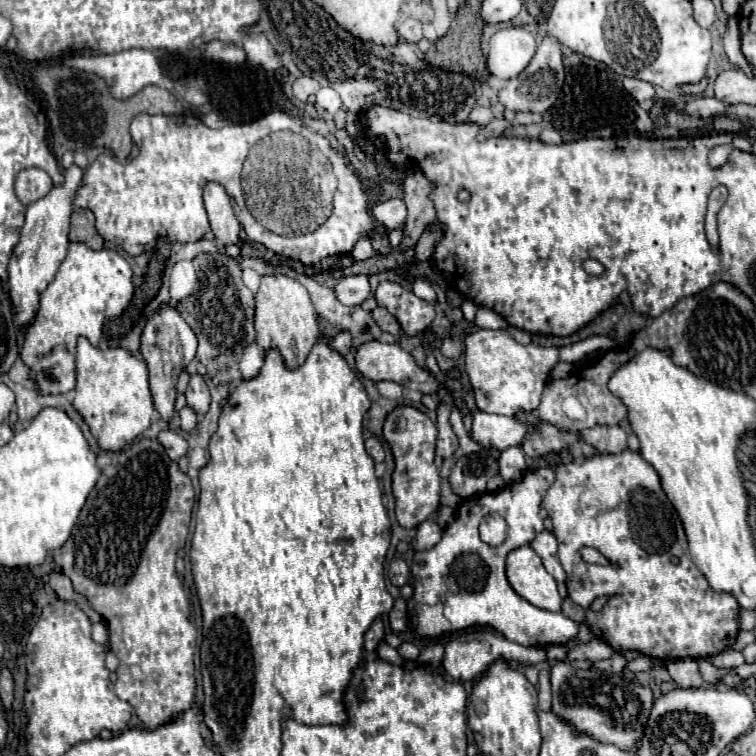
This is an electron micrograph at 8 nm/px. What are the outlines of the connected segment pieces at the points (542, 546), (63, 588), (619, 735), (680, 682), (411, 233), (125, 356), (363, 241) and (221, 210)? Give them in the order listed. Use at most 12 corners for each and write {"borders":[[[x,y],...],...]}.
{"borders":[[[540,531],[530,547],[546,571],[562,583],[566,573],[558,559],[558,543],[550,531]],[[64,573],[50,574],[50,587],[60,599],[74,601],[92,623],[102,617],[90,607],[88,599],[74,591]],[[552,667],[552,711],[632,751],[650,689],[600,669]],[[694,659],[672,661],[668,671],[678,687],[694,687]],[[420,171],[406,175],[408,207],[400,251],[418,243],[436,219],[430,181]],[[80,339],[72,405],[100,449],[150,427],[140,355]],[[362,237],[356,242],[352,256],[371,254],[371,240]],[[218,183],[204,187],[204,207],[216,239],[238,243],[232,199]]]}

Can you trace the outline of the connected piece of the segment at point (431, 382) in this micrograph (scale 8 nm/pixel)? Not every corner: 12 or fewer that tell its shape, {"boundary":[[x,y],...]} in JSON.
{"boundary":[[368,341],[356,369],[372,381],[394,381],[436,393],[432,373],[396,343]]}

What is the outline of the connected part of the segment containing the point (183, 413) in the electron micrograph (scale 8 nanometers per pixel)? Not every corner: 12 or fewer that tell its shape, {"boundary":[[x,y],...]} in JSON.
{"boundary":[[188,405],[178,411],[182,431],[196,427],[196,413]]}

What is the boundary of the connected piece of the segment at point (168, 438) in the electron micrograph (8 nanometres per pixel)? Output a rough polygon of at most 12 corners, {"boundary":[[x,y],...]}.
{"boundary":[[172,429],[160,431],[156,439],[172,461],[188,453],[188,443]]}

